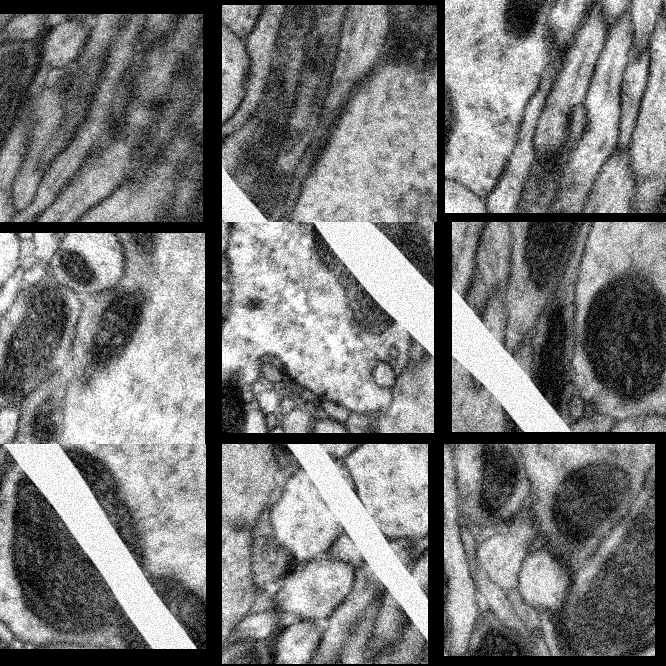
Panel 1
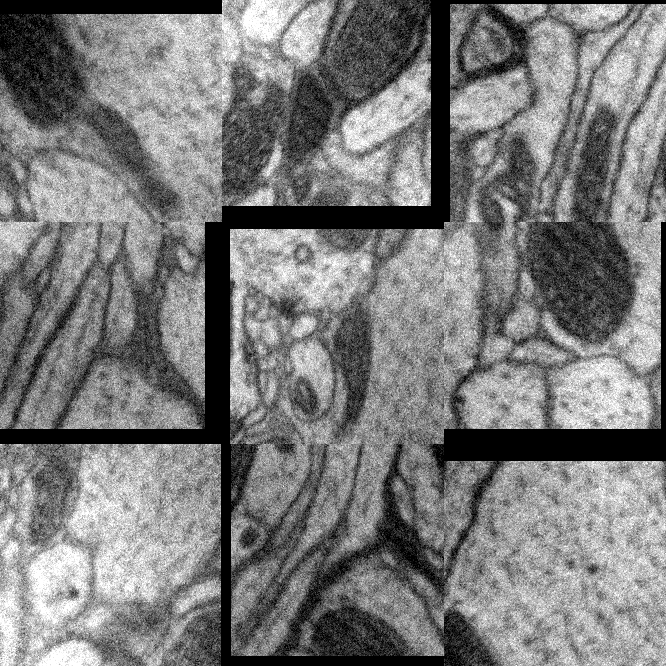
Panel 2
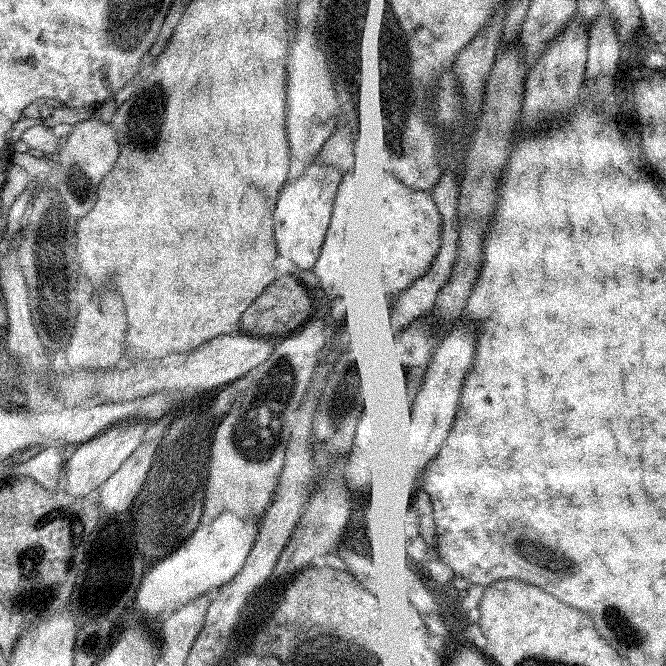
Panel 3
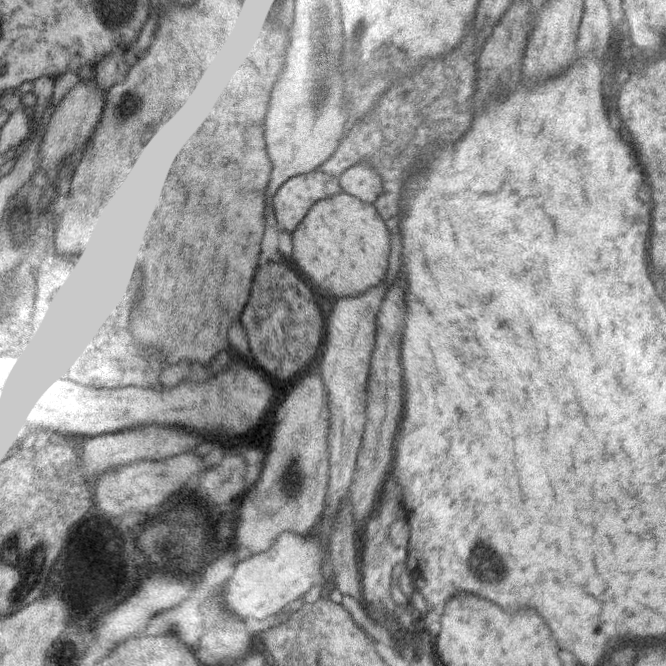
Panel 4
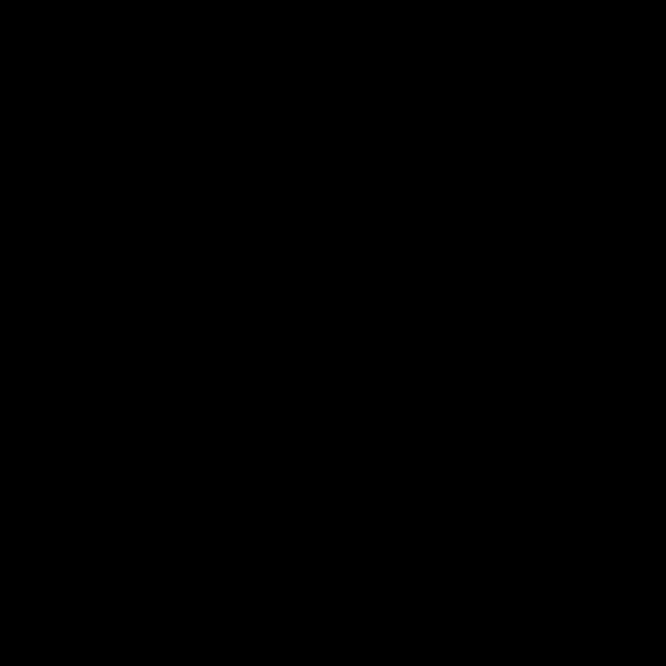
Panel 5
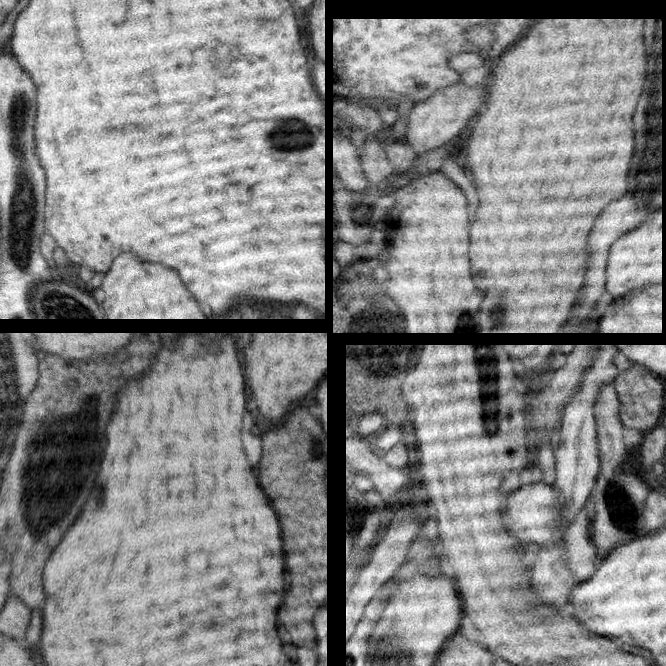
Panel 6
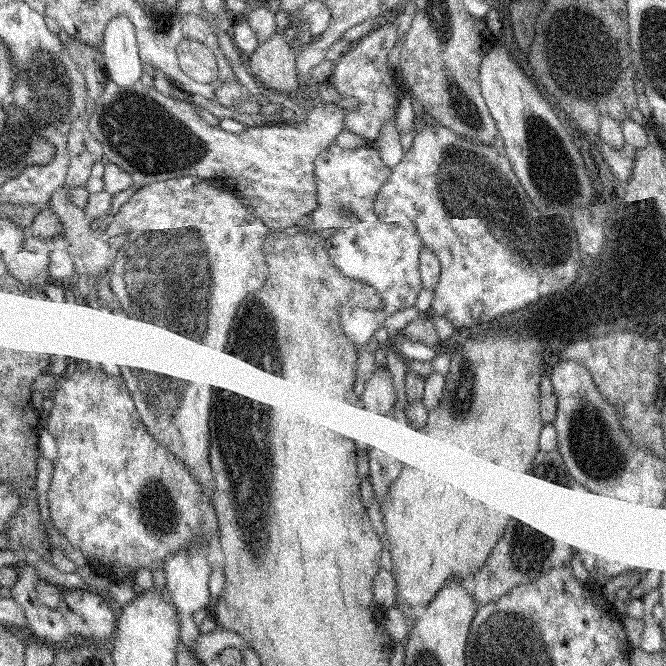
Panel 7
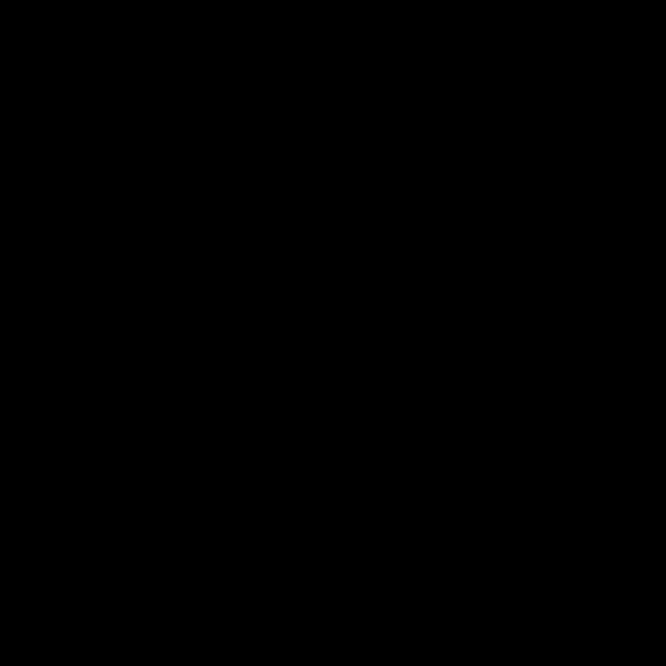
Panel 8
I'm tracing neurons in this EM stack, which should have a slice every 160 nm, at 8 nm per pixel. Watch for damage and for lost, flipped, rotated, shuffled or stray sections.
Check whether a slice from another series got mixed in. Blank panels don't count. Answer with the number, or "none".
7

